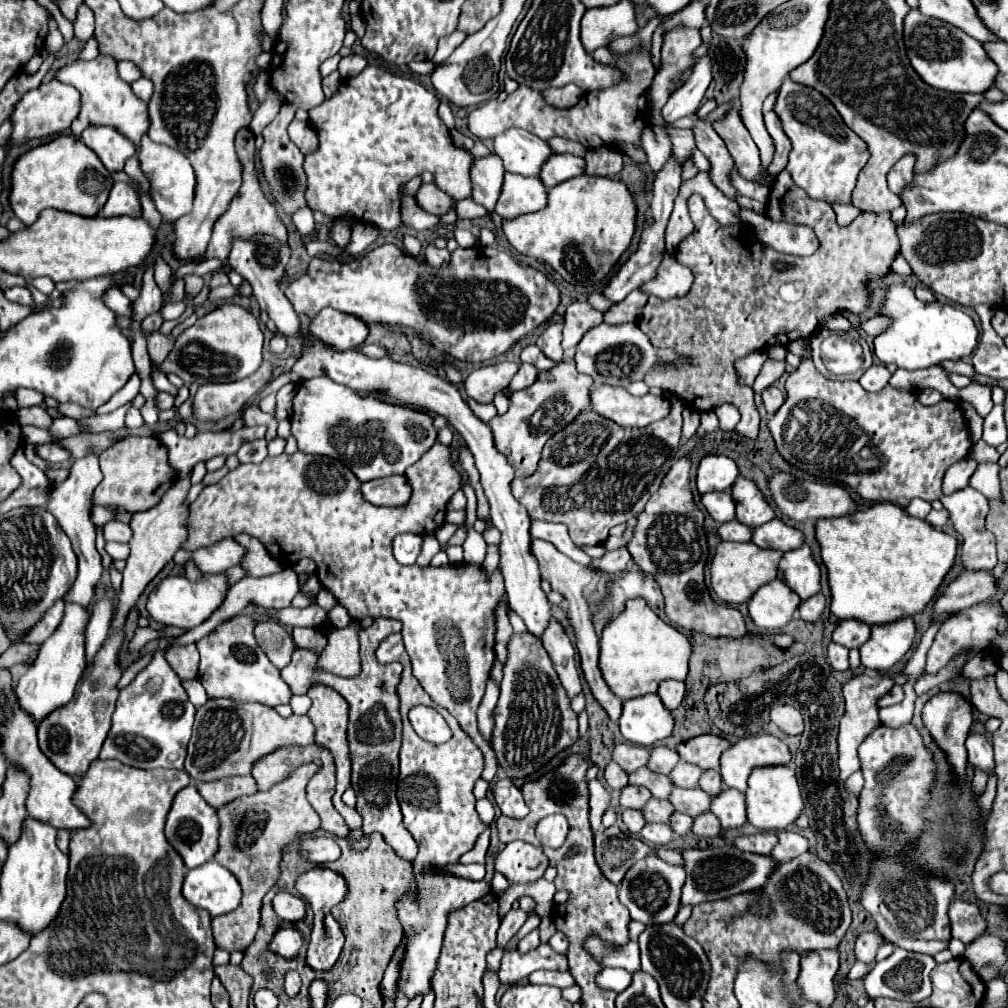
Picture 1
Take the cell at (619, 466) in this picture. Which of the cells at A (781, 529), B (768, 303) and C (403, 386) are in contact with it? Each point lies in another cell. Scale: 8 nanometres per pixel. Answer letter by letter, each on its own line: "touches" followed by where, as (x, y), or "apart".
A: apart
B: touches (683, 400)
C: touches (517, 500)

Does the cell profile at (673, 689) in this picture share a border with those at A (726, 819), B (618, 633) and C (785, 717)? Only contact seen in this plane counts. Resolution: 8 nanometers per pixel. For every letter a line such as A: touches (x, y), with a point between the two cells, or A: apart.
A: apart
B: touches (666, 680)
C: apart

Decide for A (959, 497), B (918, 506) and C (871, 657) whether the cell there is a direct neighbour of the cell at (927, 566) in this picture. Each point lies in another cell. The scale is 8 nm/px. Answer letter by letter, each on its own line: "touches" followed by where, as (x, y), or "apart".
A: touches (959, 543)
B: touches (912, 515)
C: touches (891, 622)

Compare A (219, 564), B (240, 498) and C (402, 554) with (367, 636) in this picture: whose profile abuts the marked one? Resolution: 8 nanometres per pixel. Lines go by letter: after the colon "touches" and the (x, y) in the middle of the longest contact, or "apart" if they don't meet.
A: apart
B: touches (392, 618)
C: apart

